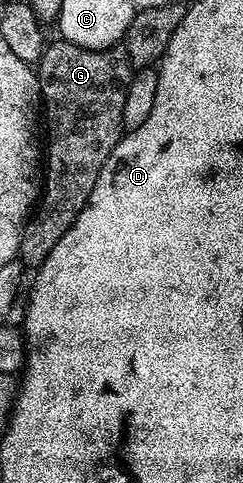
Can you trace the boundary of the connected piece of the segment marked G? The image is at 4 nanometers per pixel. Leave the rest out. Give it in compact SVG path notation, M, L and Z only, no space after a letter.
M47 42L36 64L47 139L40 202L23 226L18 250L18 259L30 269L37 269L46 260L56 241L76 221L96 185L96 177L100 177L100 169L104 169L104 161L122 140L124 97L128 97L132 74L125 50L97 51L57 42Z

